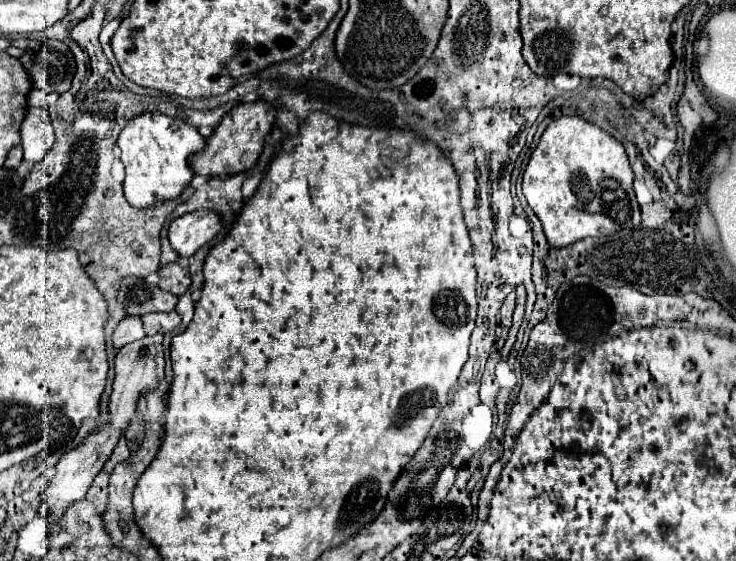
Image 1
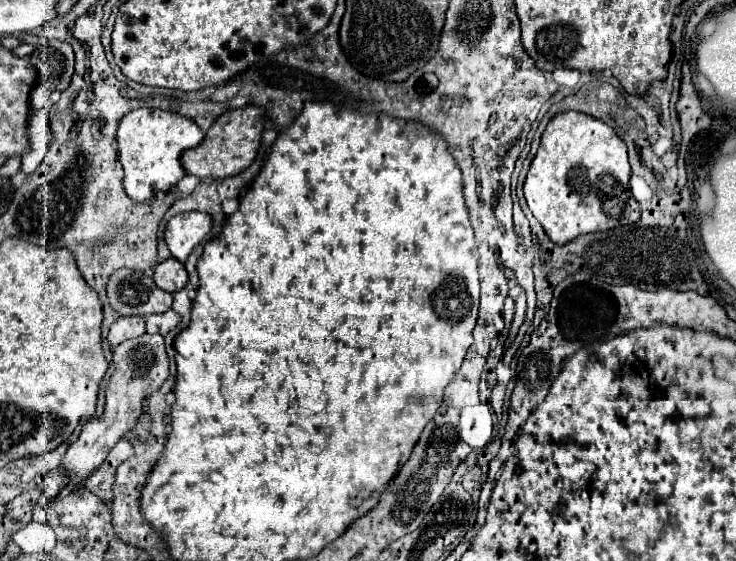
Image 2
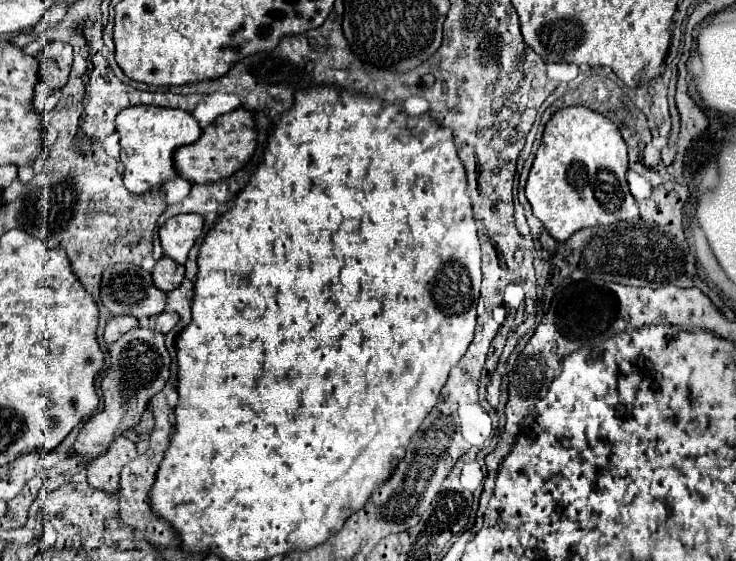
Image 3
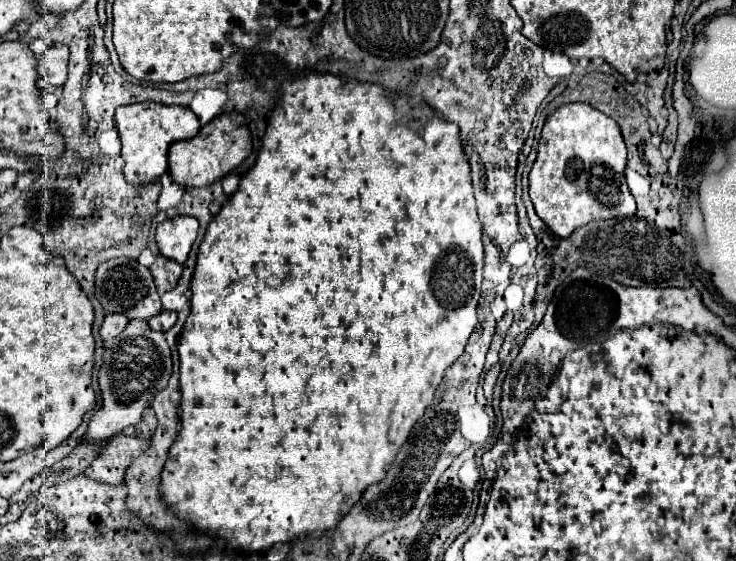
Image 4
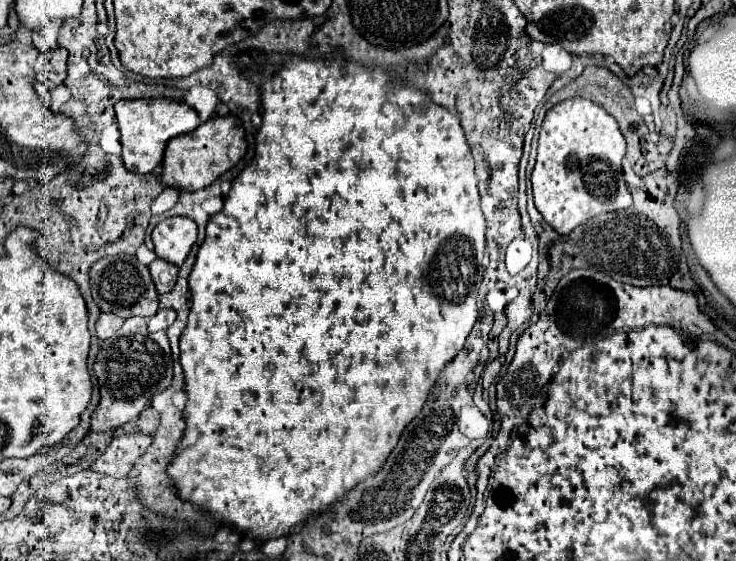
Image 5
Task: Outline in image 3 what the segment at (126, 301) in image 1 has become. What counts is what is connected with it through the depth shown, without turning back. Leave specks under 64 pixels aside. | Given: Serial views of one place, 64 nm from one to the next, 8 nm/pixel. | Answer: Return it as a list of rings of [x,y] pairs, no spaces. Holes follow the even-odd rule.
[[[114,264],[106,268],[102,272],[100,298],[102,298],[102,304],[112,314],[128,314],[138,320],[148,320],[150,316],[164,312],[164,306],[166,306],[166,294],[154,286],[150,272],[142,270],[136,264]]]

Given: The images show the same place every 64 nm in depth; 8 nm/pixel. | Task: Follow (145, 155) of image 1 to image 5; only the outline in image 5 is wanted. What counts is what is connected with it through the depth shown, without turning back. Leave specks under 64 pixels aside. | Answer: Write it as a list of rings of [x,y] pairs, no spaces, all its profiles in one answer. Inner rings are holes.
[[[134,98],[134,100],[118,100],[116,102],[116,120],[120,126],[120,144],[122,144],[122,160],[130,172],[148,174],[162,164],[164,148],[170,138],[192,132],[200,126],[198,112],[190,108],[182,100],[170,98]]]

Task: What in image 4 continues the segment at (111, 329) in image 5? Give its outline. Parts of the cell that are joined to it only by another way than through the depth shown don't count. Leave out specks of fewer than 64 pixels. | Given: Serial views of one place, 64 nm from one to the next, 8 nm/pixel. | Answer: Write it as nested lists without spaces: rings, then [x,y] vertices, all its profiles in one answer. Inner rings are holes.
[[[106,314],[106,316],[104,316],[104,322],[102,322],[102,326],[100,326],[100,336],[102,336],[102,340],[112,340],[112,338],[116,338],[116,336],[124,330],[126,324],[128,324],[128,318],[126,318],[126,316]]]

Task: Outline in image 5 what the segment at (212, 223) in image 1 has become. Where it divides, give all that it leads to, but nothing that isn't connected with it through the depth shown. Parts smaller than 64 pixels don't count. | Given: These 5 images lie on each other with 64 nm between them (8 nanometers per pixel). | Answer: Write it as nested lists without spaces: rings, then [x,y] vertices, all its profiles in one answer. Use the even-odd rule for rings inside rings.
[[[166,218],[152,230],[154,254],[170,264],[180,266],[196,242],[196,222],[190,218]]]

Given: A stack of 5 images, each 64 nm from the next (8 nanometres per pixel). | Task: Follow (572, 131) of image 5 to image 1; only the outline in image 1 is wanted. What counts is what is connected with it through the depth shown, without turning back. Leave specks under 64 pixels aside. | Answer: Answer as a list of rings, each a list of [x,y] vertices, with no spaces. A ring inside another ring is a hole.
[[[560,116],[548,124],[538,148],[532,152],[522,190],[528,206],[544,226],[548,244],[564,248],[588,236],[638,226],[642,220],[632,180],[626,150],[616,138],[582,116]]]

